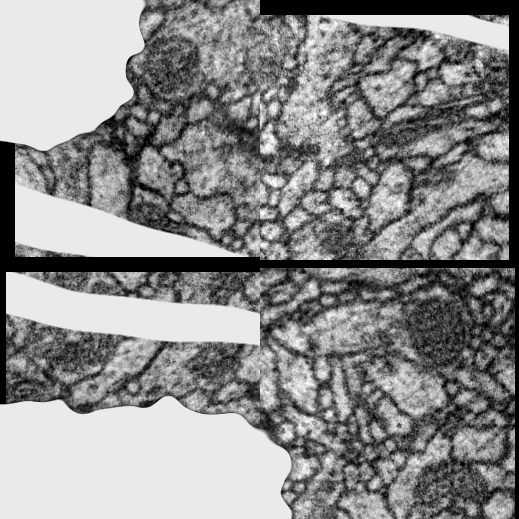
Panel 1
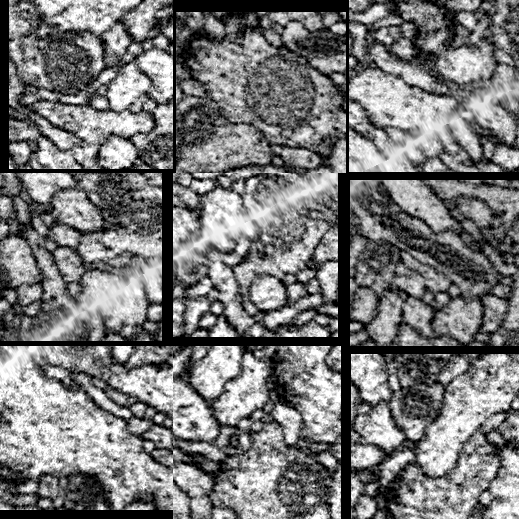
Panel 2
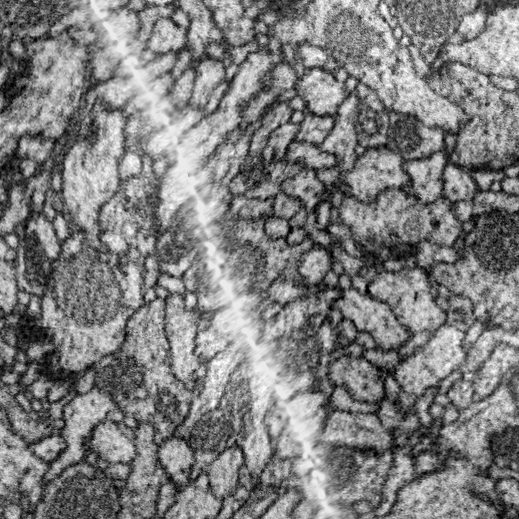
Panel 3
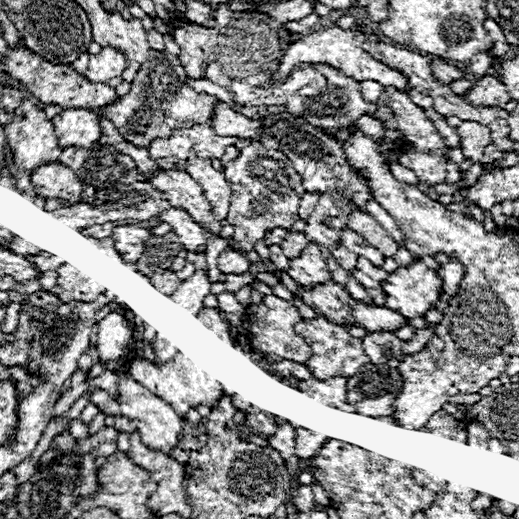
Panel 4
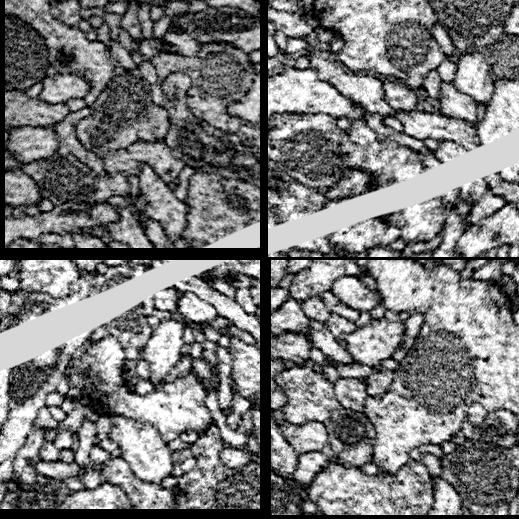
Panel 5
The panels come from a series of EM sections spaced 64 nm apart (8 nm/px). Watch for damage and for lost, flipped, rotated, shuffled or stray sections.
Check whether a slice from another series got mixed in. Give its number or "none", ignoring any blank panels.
none

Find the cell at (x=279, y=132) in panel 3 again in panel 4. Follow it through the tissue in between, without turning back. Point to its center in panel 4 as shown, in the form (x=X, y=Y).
(x=355, y=243)

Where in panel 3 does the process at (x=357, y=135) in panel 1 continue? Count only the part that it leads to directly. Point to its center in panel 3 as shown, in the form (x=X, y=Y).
(x=312, y=56)

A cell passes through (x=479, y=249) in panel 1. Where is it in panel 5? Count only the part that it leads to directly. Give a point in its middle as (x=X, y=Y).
(x=455, y=104)

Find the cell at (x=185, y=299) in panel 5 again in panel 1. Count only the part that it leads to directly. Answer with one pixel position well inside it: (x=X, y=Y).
(x=298, y=462)

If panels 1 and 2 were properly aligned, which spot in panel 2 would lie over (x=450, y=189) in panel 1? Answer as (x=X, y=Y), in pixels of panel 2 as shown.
(x=476, y=199)

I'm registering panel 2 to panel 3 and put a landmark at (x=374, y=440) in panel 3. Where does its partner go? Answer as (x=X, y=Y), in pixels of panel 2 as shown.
(x=107, y=358)

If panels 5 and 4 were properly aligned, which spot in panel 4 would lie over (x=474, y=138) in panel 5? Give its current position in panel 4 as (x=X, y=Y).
(x=501, y=120)

